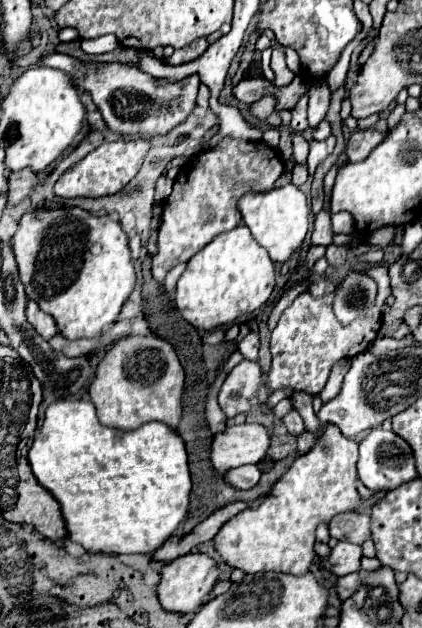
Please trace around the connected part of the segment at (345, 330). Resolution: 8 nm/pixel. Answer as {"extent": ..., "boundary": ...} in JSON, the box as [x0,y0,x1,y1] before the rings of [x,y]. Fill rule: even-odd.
{"extent":[268,292,382,394],"boundary":[[[302,292],[298,294],[298,298],[292,302],[290,308],[284,310],[278,326],[274,328],[272,332],[272,338],[270,338],[270,344],[272,344],[272,368],[268,372],[268,388],[270,390],[278,390],[278,388],[286,388],[290,386],[292,390],[304,390],[308,394],[320,394],[322,388],[326,386],[326,380],[330,376],[330,370],[332,366],[338,362],[338,360],[344,360],[344,358],[354,358],[356,354],[362,354],[368,350],[368,346],[372,344],[372,340],[376,338],[380,326],[382,326],[382,320],[378,316],[378,310],[376,314],[368,314],[368,316],[362,316],[358,320],[354,320],[352,324],[348,326],[342,326],[336,318],[334,318],[334,312],[332,312],[332,294],[330,296],[324,296],[324,298],[312,298],[308,292]]]}

